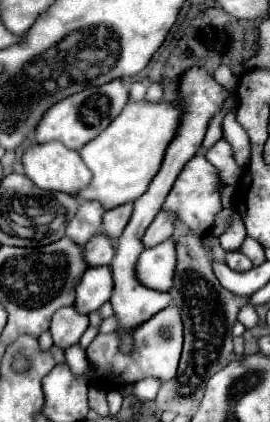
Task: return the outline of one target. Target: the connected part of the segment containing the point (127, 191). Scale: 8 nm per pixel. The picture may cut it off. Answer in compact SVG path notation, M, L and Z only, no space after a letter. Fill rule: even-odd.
M129 102L123 112L81 150L81 158L93 172L93 180L87 188L79 190L83 200L97 200L105 210L117 208L127 202L135 202L145 194L149 182L157 174L169 138L175 136L179 124L179 108L175 104L153 102Z

